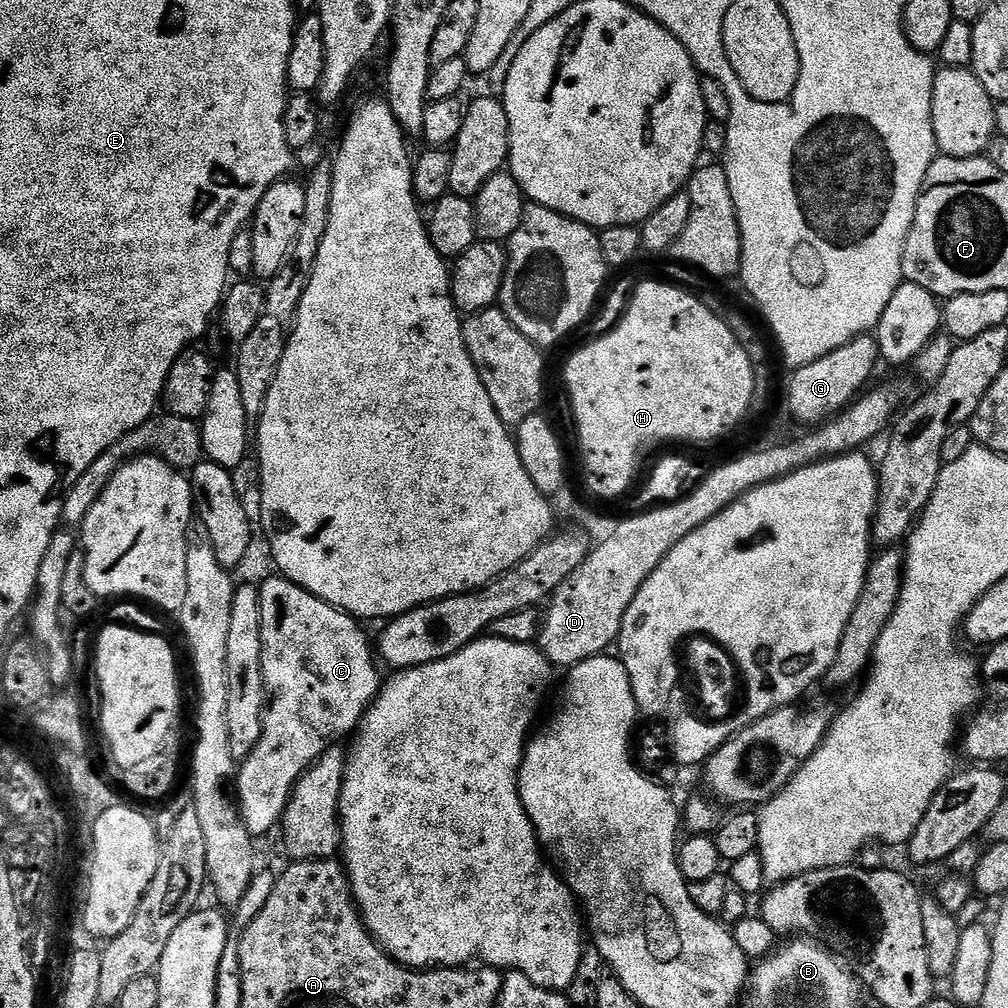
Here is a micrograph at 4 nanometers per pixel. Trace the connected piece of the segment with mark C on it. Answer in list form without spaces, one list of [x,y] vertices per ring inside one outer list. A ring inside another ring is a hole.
[[[273,574],[265,584],[259,585],[262,610],[262,670],[267,704],[264,729],[258,746],[239,765],[234,788],[238,793],[238,807],[244,824],[253,837],[264,836],[279,825],[292,791],[301,776],[315,764],[316,759],[330,747],[339,745],[340,739],[351,737],[359,728],[372,699],[380,693],[382,675],[376,669],[374,644],[368,641],[357,617],[340,611],[325,600],[319,600],[292,580]]]

